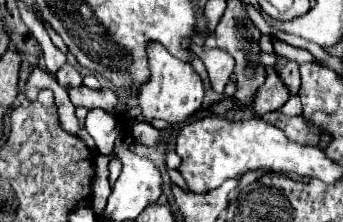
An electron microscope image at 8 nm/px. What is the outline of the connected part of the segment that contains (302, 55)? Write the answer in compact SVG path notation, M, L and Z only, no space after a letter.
M271 36L271 39L273 40L274 50L279 51L280 56L296 61L298 64L316 62L315 58L307 50L289 45L274 36Z

